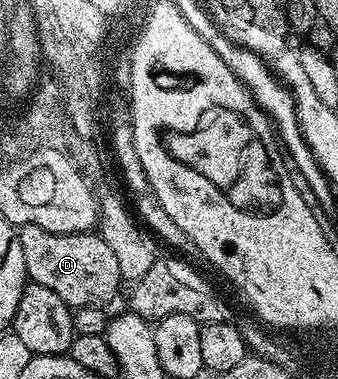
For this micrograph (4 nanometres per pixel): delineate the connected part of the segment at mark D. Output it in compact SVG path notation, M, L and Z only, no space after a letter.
M36 225L19 227L16 238L24 249L26 274L31 280L56 293L71 309L82 306L102 307L114 299L118 283L123 282L120 265L116 265L116 253L109 242L98 233L61 235L40 229Z

